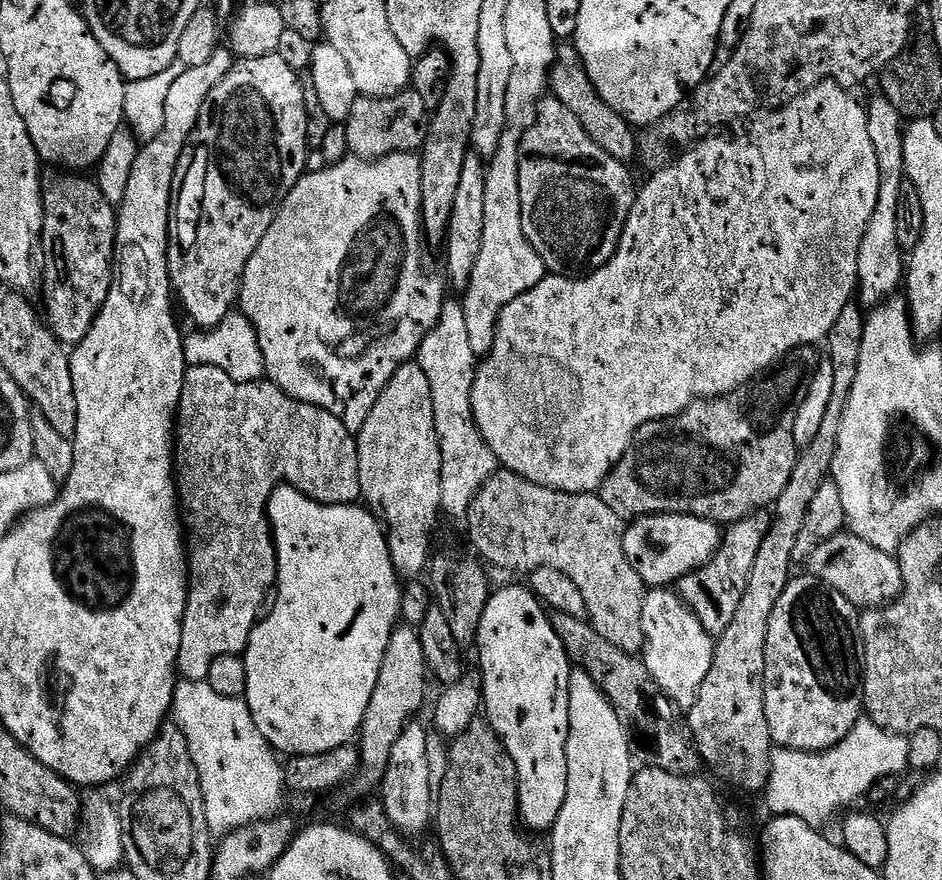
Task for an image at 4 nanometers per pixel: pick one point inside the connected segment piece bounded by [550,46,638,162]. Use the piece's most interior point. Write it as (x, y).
(571, 84)

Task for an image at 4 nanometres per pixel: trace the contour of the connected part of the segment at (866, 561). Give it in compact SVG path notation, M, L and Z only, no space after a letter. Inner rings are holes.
M847 530L819 544L812 555L810 567L811 575L825 580L834 590L841 592L857 610L881 607L897 600L904 591L899 559L893 553L870 546L870 542Z

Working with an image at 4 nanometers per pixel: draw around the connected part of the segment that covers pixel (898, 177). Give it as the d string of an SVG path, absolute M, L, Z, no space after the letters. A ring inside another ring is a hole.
M877 94L872 101L867 101L868 125L870 126L870 140L874 142L874 150L878 154L878 166L880 167L880 190L878 192L878 206L874 208L874 218L866 226L866 234L862 240L860 254L858 256L858 300L861 305L869 309L876 309L877 306L889 300L901 291L906 280L906 252L898 242L898 194L906 182L904 175L904 130L902 117L894 102L890 102L888 97Z

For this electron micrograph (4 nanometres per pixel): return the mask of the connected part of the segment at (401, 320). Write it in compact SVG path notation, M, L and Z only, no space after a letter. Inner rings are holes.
M399 152L393 156L383 156L381 160L349 158L337 164L328 164L321 172L309 171L284 199L279 214L270 230L266 232L266 238L262 240L258 250L254 252L254 258L250 258L246 266L244 285L240 288L238 308L246 319L255 325L260 334L271 383L278 385L288 396L296 400L326 409L330 414L337 416L353 434L359 433L364 427L366 418L370 418L370 412L374 410L382 390L386 390L390 378L394 378L398 367L397 361L411 361L419 353L424 333L431 331L440 321L446 303L443 286L424 273L424 256L420 253L422 189L413 174L419 173L421 161L421 157L415 152ZM403 324L412 332L396 332Z

